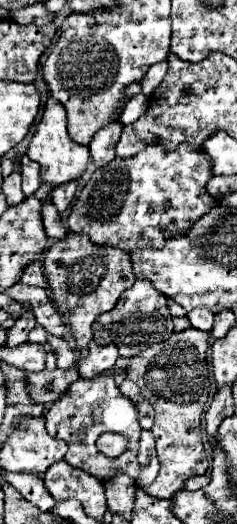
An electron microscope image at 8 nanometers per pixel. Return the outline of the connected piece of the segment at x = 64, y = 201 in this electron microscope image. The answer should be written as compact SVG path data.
M72 181L72 183L66 183L66 185L58 185L58 187L54 187L54 189L50 191L50 201L56 205L56 209L58 209L60 215L62 215L62 213L68 209L68 205L72 203L74 193L76 193L76 185L78 185L78 181Z

